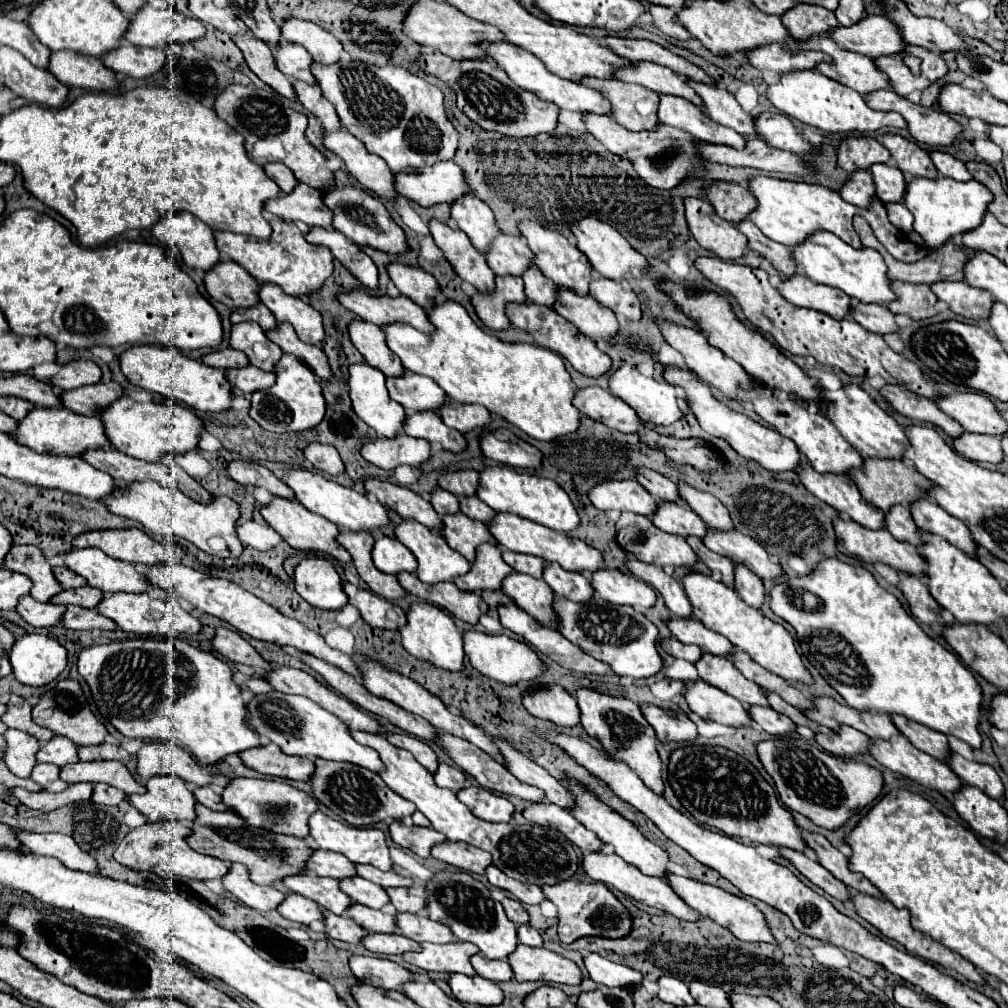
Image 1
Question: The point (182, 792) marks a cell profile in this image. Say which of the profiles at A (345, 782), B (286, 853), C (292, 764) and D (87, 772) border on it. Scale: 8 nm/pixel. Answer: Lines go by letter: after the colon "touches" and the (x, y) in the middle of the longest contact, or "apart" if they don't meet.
A: apart
B: touches (194, 811)
C: apart
D: touches (140, 793)

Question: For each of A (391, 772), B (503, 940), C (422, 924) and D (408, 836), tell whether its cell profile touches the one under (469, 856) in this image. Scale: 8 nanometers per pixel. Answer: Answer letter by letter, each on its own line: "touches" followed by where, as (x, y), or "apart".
A: touches (475, 847)
B: touches (463, 870)
C: apart
D: touches (436, 845)

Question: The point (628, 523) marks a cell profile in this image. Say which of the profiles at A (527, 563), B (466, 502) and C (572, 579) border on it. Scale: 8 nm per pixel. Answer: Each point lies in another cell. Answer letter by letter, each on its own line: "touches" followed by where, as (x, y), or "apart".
A: apart
B: apart
C: apart

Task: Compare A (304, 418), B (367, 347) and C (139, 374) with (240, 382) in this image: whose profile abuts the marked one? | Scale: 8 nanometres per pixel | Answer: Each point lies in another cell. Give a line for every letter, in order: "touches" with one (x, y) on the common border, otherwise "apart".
A: touches (267, 387)
B: apart
C: touches (227, 379)

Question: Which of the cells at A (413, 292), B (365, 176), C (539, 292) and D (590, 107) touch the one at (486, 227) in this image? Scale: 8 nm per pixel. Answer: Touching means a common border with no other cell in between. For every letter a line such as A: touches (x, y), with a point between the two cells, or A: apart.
A: apart
B: apart
C: apart
D: apart

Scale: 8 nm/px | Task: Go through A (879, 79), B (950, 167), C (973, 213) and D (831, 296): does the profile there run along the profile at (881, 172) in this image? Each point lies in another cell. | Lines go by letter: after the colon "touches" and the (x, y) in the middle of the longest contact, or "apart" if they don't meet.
A: apart
B: apart
C: touches (904, 193)
D: apart

